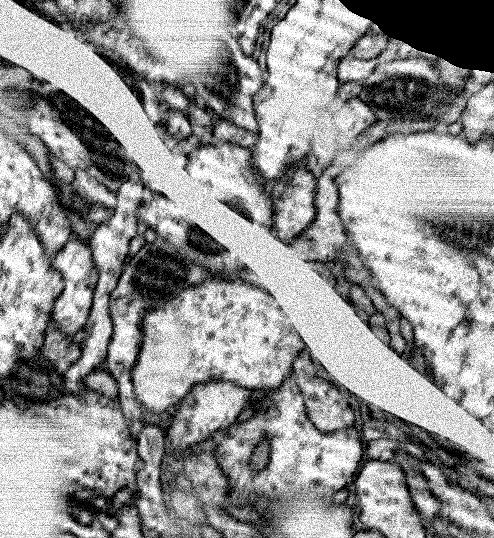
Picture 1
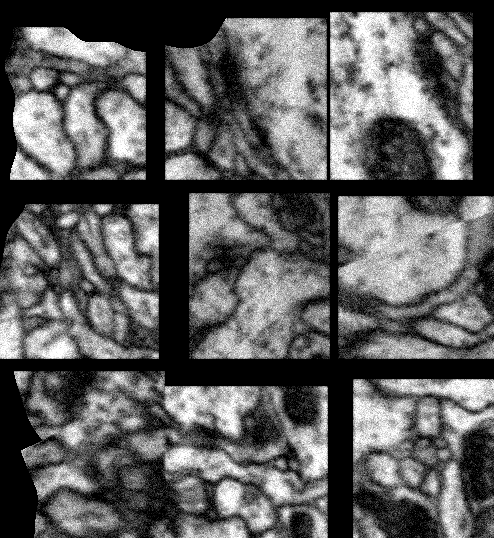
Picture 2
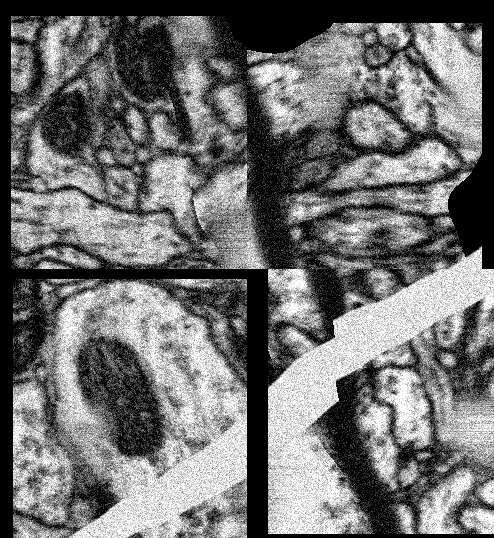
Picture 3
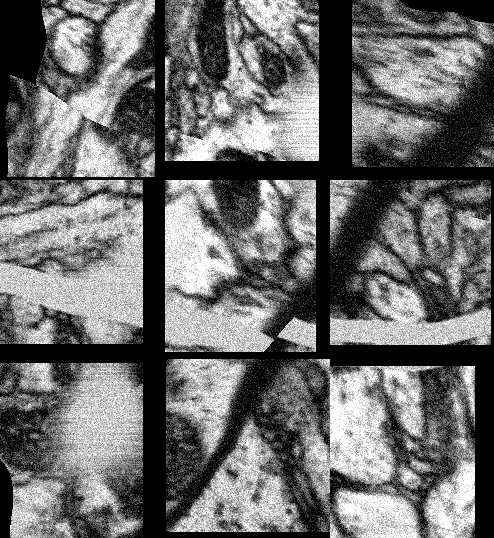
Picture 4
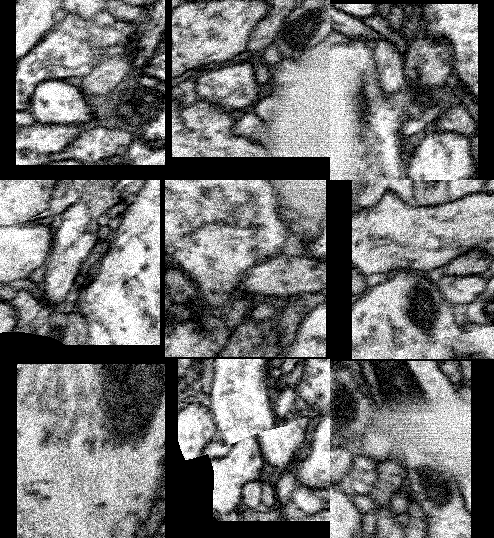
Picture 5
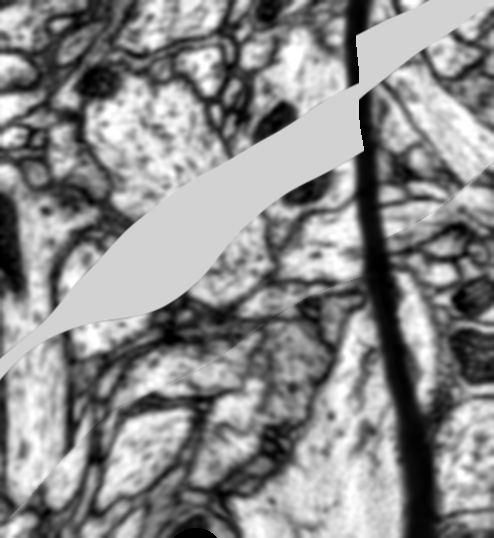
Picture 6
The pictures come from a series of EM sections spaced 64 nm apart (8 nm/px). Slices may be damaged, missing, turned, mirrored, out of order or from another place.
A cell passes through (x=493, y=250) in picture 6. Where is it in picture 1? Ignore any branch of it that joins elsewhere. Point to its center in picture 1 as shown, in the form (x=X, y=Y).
(x=351, y=68)

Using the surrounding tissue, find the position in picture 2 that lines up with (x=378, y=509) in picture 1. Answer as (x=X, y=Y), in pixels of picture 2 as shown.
(x=127, y=136)

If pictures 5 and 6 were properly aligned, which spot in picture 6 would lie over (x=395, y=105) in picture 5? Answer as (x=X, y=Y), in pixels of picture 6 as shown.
(x=36, y=222)

